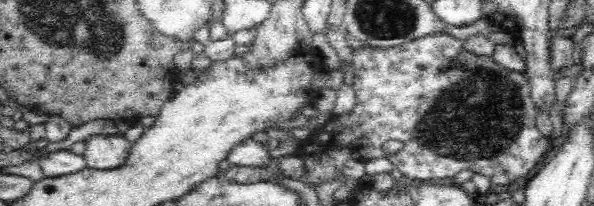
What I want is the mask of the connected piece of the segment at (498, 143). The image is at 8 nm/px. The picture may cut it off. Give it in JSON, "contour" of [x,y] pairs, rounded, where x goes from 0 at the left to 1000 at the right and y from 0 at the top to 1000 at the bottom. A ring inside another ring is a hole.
{"contour":[[[747,160],[724,165],[655,233],[626,233],[620,228],[620,218],[609,218],[594,257],[594,296],[589,311],[594,330],[596,388],[593,422],[599,471],[594,524],[584,553],[557,563],[537,636],[527,636],[515,680],[505,684],[502,728],[497,738],[515,791],[517,845],[507,869],[512,883],[529,898],[529,888],[559,869],[559,816],[566,820],[566,830],[576,830],[577,801],[588,767],[613,786],[628,767],[652,762],[675,830],[677,850],[694,874],[709,869],[710,879],[721,879],[721,869],[761,864],[768,840],[791,820],[796,840],[816,850],[835,903],[855,898],[865,913],[869,898],[879,893],[886,869],[886,850],[901,816],[909,767],[928,733],[928,694],[901,612],[904,549],[902,524],[899,524],[899,495],[892,481],[892,408],[889,408],[884,359],[869,354],[845,325],[830,291],[830,272],[803,272],[791,257],[791,248],[781,238],[779,209],[764,184],[764,175]],[[764,330],[779,345],[779,369],[769,403],[768,383],[761,383],[761,364],[754,364],[754,345],[761,345]],[[657,675],[673,684],[680,704],[677,728],[653,752],[643,704],[650,684],[657,684]]]}

